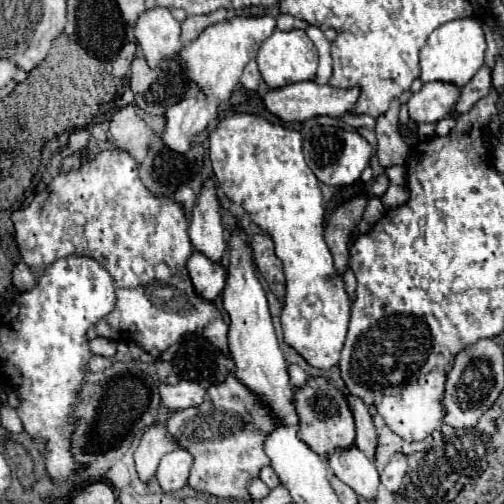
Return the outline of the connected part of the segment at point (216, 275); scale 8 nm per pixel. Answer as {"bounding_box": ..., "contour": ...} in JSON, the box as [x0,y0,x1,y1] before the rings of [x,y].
{"bounding_box":[187,252,227,300],"contour":[[[193,252],[193,256],[187,262],[187,270],[195,290],[207,300],[215,300],[225,288],[225,280],[227,280],[225,264],[209,260],[203,252]]]}

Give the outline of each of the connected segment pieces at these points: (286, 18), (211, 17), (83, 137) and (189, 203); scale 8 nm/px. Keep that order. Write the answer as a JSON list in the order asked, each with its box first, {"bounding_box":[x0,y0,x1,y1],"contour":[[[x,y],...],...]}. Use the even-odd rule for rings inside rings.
[{"bounding_box":[277,14,309,30],"contour":[[[281,14],[277,18],[277,28],[279,30],[297,30],[297,28],[307,28],[307,26],[309,24],[305,20],[299,20],[299,18],[291,16],[291,14]]]},{"bounding_box":[181,8,227,44],"contour":[[[219,8],[211,14],[205,14],[205,16],[187,16],[183,22],[181,22],[181,40],[183,44],[195,40],[195,36],[199,36],[199,32],[203,32],[203,28],[219,22],[219,20],[225,20],[227,18],[227,10],[225,8]]]},{"bounding_box":[59,128,91,158],"contour":[[[77,128],[73,132],[69,132],[69,140],[67,140],[67,146],[63,146],[59,150],[59,154],[65,158],[65,156],[71,156],[75,152],[81,152],[87,148],[91,140],[91,130],[89,128]]]},{"bounding_box":[175,184,197,214],"contour":[[[185,184],[185,186],[179,186],[177,192],[175,192],[175,200],[185,206],[187,214],[191,214],[191,208],[193,208],[193,204],[195,204],[195,198],[197,198],[197,194],[195,194],[187,184]]]}]

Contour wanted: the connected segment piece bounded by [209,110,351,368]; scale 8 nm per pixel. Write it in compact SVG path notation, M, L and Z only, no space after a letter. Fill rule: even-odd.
M225 112L219 120L217 128L209 134L209 154L213 160L213 172L217 184L223 188L225 196L233 202L243 206L249 218L271 234L275 242L277 258L285 266L287 278L287 296L281 312L283 334L285 342L293 346L311 366L315 368L331 368L339 362L341 348L345 342L347 326L349 326L349 298L345 292L343 278L335 272L331 252L323 240L323 196L319 188L319 180L305 164L303 148L301 148L301 134L293 128L285 128L267 120L265 116L257 116L251 112Z

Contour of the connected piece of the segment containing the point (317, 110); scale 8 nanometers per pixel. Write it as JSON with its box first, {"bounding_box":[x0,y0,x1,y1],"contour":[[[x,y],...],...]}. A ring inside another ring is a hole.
{"bounding_box":[263,82,361,122],"contour":[[[297,82],[297,84],[289,84],[277,90],[271,90],[263,96],[263,102],[267,106],[269,112],[273,112],[275,116],[279,116],[283,122],[303,122],[315,116],[333,116],[333,118],[341,118],[347,112],[353,110],[357,98],[361,94],[361,88],[335,88],[329,84],[317,84],[317,82]]]}

